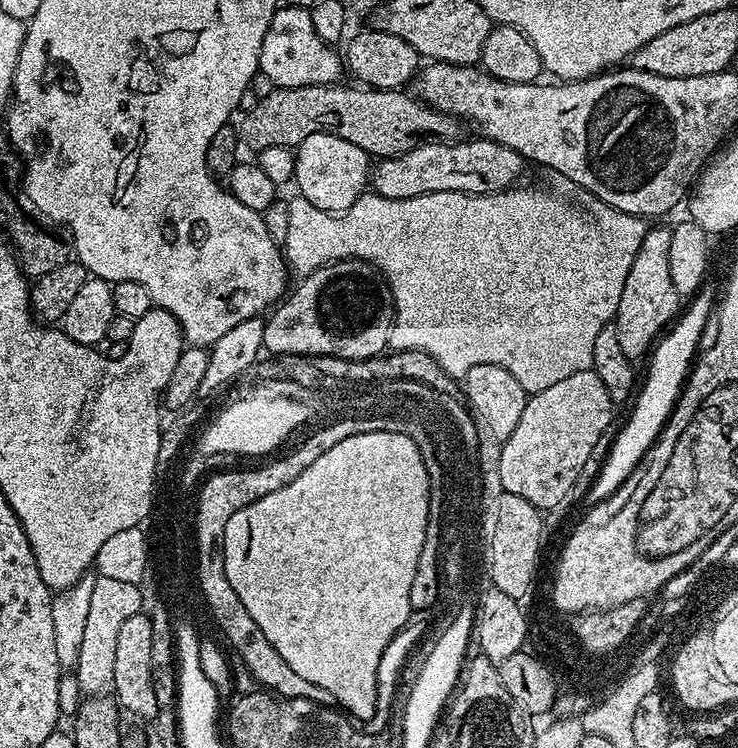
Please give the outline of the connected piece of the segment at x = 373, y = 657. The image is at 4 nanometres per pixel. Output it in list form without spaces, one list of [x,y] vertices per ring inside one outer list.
[[[407,431],[363,432],[346,438],[338,442],[338,446],[330,446],[330,450],[322,454],[322,458],[310,462],[310,466],[306,466],[306,470],[302,470],[302,474],[298,474],[294,482],[282,486],[282,490],[274,490],[274,494],[266,494],[266,498],[258,498],[250,506],[242,506],[242,510],[238,510],[238,514],[233,514],[230,522],[226,522],[226,578],[230,586],[234,586],[234,594],[242,598],[242,606],[250,610],[250,618],[258,622],[258,630],[266,634],[266,642],[270,642],[270,646],[274,646],[274,650],[278,650],[278,654],[286,658],[290,670],[302,674],[306,682],[314,682],[314,686],[330,690],[336,704],[349,717],[360,722],[368,721],[376,713],[376,675],[382,650],[386,650],[388,643],[410,619],[410,582],[414,578],[414,570],[418,570],[418,554],[422,554],[422,542],[426,538],[429,497],[426,456],[421,445],[411,438],[413,439]]]

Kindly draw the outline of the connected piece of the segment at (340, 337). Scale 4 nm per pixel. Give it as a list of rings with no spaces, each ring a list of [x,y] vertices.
[[[333,260],[311,269],[299,283],[291,289],[292,297],[290,292],[264,320],[264,348],[271,355],[341,355],[365,360],[388,348],[388,335],[394,323],[392,292],[373,264],[366,260]]]

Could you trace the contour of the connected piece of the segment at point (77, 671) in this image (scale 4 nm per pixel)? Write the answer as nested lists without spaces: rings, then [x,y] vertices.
[[[101,575],[95,577],[88,619],[84,636],[82,636],[78,660],[74,667],[74,675],[79,682],[81,693],[88,696],[101,695],[111,689],[119,630],[126,619],[143,611],[141,591],[143,589],[134,583],[117,581],[115,578],[106,578]]]

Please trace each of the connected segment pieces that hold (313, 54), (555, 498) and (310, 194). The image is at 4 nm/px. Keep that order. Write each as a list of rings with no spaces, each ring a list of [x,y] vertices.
[[[281,6],[277,8],[266,38],[262,38],[260,51],[260,71],[270,78],[275,87],[297,88],[311,84],[335,84],[341,79],[340,71],[346,65],[341,53],[333,45],[324,43],[312,25],[312,13],[306,8]]]
[[[591,370],[570,374],[546,390],[533,392],[514,434],[499,449],[501,482],[510,494],[526,498],[541,510],[556,508],[572,492],[580,471],[612,424],[614,405],[602,378]]]
[[[329,132],[322,134],[310,134],[306,142],[302,142],[295,149],[296,175],[294,188],[299,196],[306,198],[310,206],[318,206],[318,210],[330,210],[331,212],[345,212],[360,196],[363,196],[370,184],[370,157],[363,152],[354,142],[346,142],[346,138],[338,138]]]

